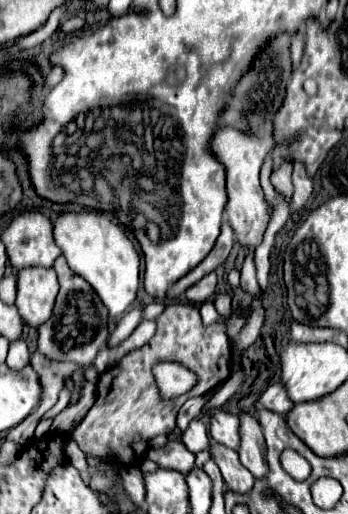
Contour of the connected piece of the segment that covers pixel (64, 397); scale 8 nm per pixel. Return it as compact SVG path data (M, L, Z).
M67 387L62 389L60 392L58 402L50 409L44 416L42 416L42 420L55 418L69 403L70 399L70 390Z

